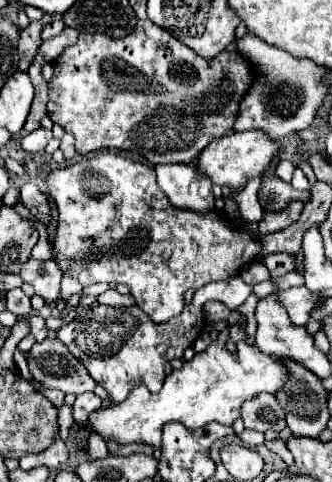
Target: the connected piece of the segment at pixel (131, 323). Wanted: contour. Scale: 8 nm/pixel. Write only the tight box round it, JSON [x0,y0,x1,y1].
[57,275,251,401]

